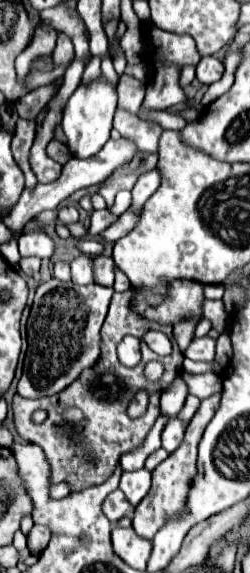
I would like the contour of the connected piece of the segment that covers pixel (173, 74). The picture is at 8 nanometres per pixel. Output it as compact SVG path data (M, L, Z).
M165 66L165 68L157 68L155 78L149 82L141 112L169 110L183 102L185 102L185 94L179 88L179 70Z

